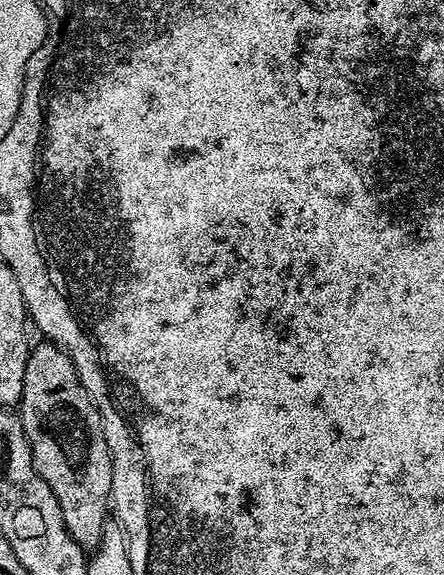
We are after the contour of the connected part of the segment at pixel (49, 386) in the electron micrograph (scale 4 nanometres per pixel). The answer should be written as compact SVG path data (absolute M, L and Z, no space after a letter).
M40 341L28 352L26 373L24 374L24 393L18 404L18 414L28 444L32 446L32 464L50 485L62 515L66 529L72 539L85 549L94 549L104 536L104 524L110 519L110 500L112 498L112 454L104 436L104 422L95 401L88 396L88 391L76 372L76 366L68 352L59 343Z

